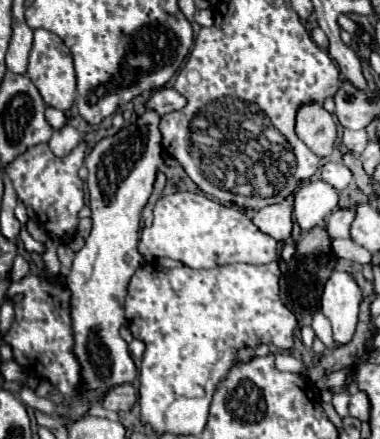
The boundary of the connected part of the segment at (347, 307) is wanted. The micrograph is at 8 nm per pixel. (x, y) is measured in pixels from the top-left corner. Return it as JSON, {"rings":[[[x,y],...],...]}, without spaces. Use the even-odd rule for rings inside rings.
{"rings":[[[334,271],[326,281],[320,307],[322,313],[328,317],[328,321],[332,323],[334,341],[338,345],[350,343],[358,323],[360,301],[362,301],[362,291],[356,285],[354,277],[350,273]]]}

